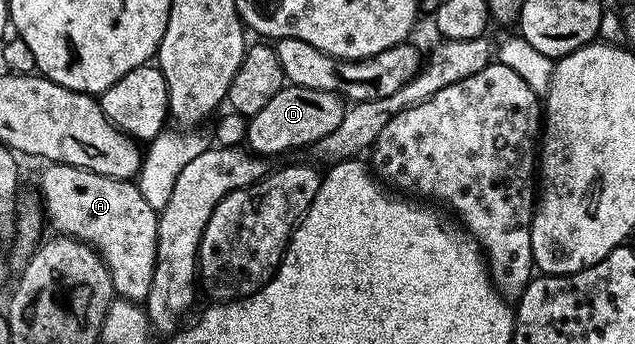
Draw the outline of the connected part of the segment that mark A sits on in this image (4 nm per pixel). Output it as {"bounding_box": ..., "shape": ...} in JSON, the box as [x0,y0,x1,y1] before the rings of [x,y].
{"bounding_box":[40,163,160,301],"shape":[[[49,163],[47,167],[40,176],[47,227],[49,224],[59,235],[73,236],[91,246],[107,266],[112,291],[119,299],[143,301],[150,294],[150,282],[154,282],[160,218],[157,209],[142,198],[139,183],[106,178],[65,164]]]}

